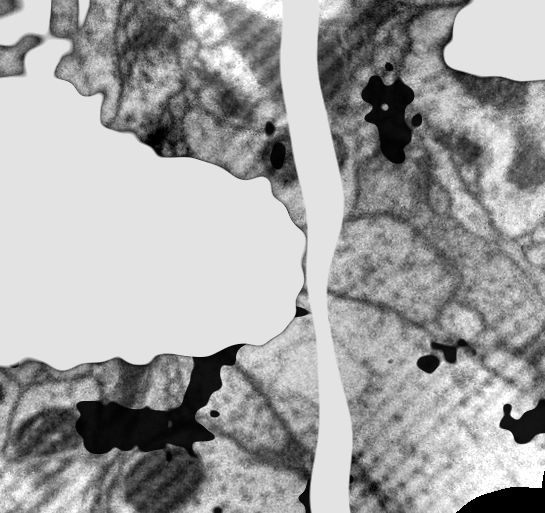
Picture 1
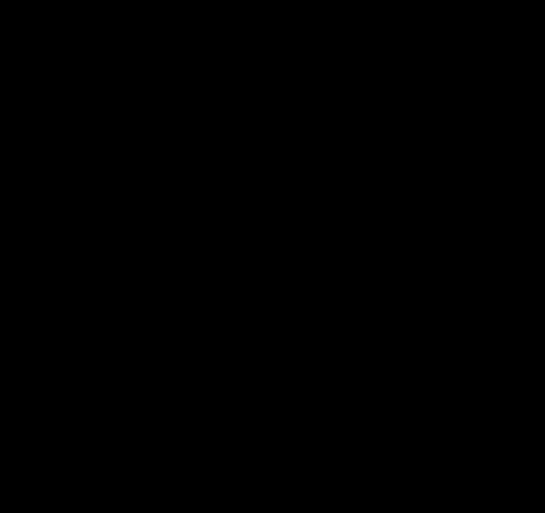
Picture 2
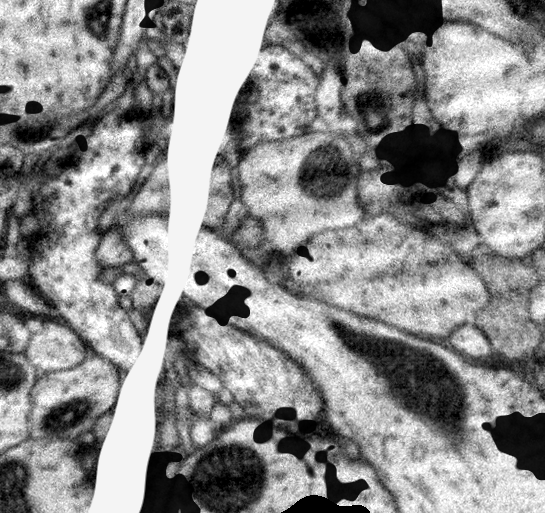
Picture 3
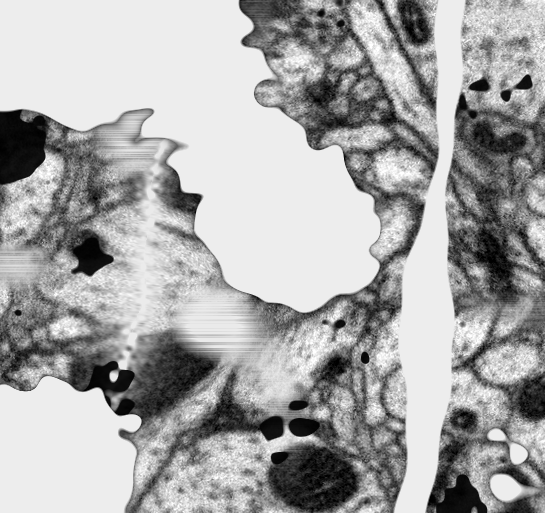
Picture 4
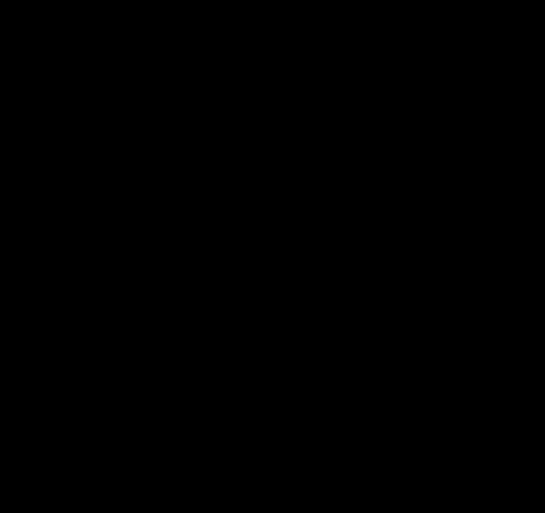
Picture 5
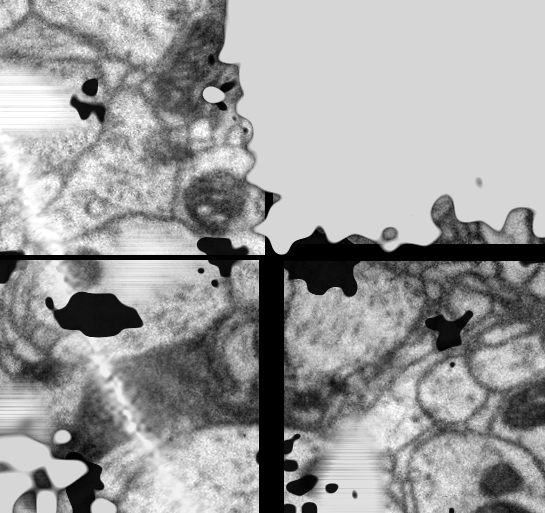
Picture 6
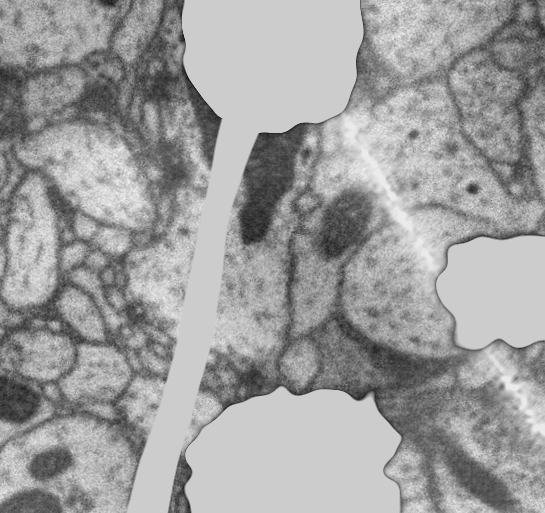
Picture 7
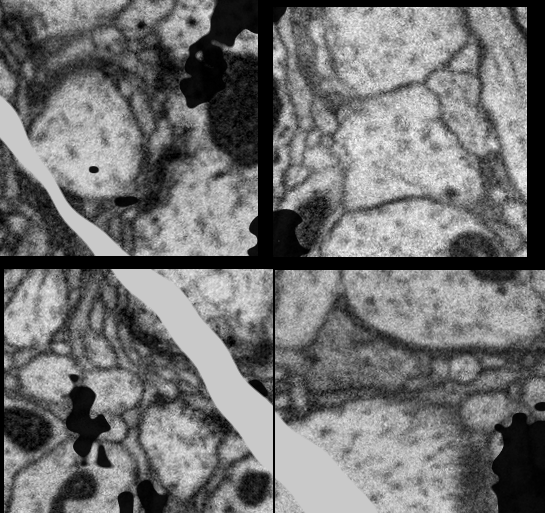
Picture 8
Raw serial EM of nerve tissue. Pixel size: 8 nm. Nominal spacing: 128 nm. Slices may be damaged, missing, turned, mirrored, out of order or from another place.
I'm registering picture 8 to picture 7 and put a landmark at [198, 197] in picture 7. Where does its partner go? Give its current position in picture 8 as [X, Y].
[206, 179]

